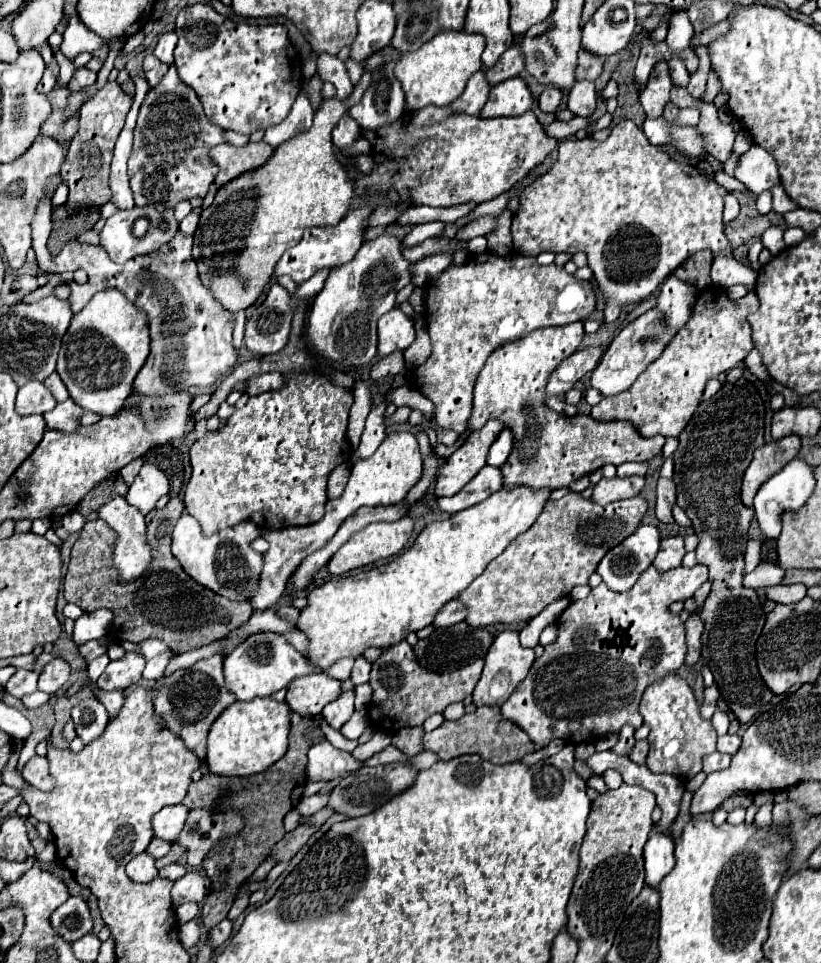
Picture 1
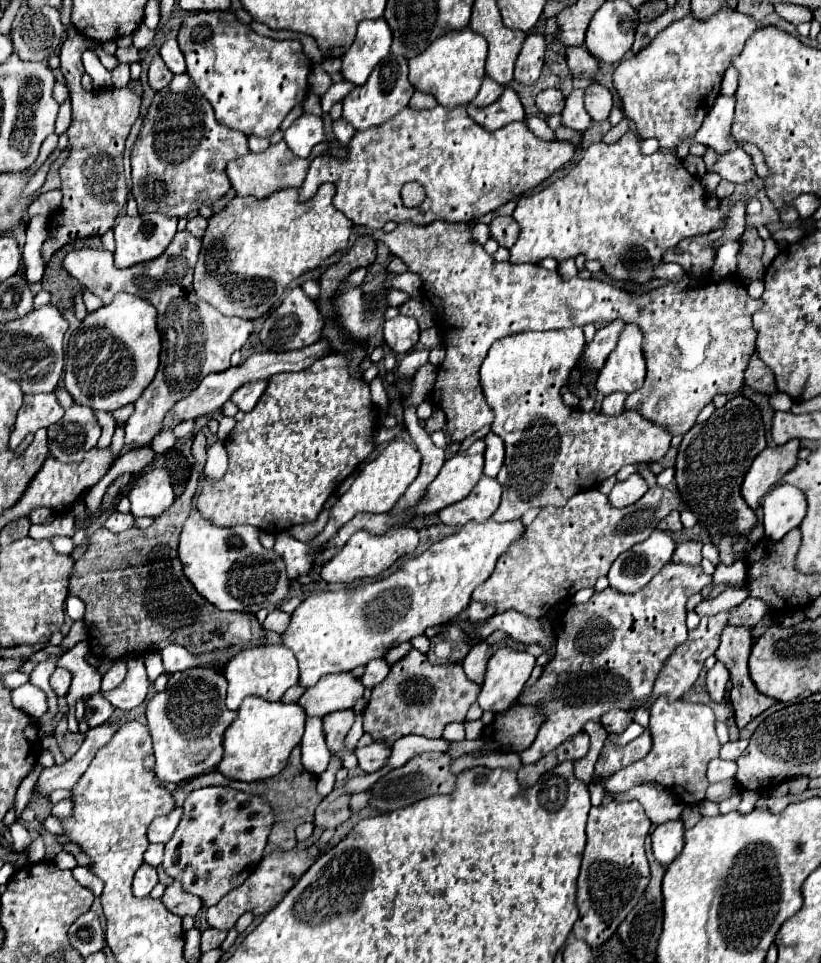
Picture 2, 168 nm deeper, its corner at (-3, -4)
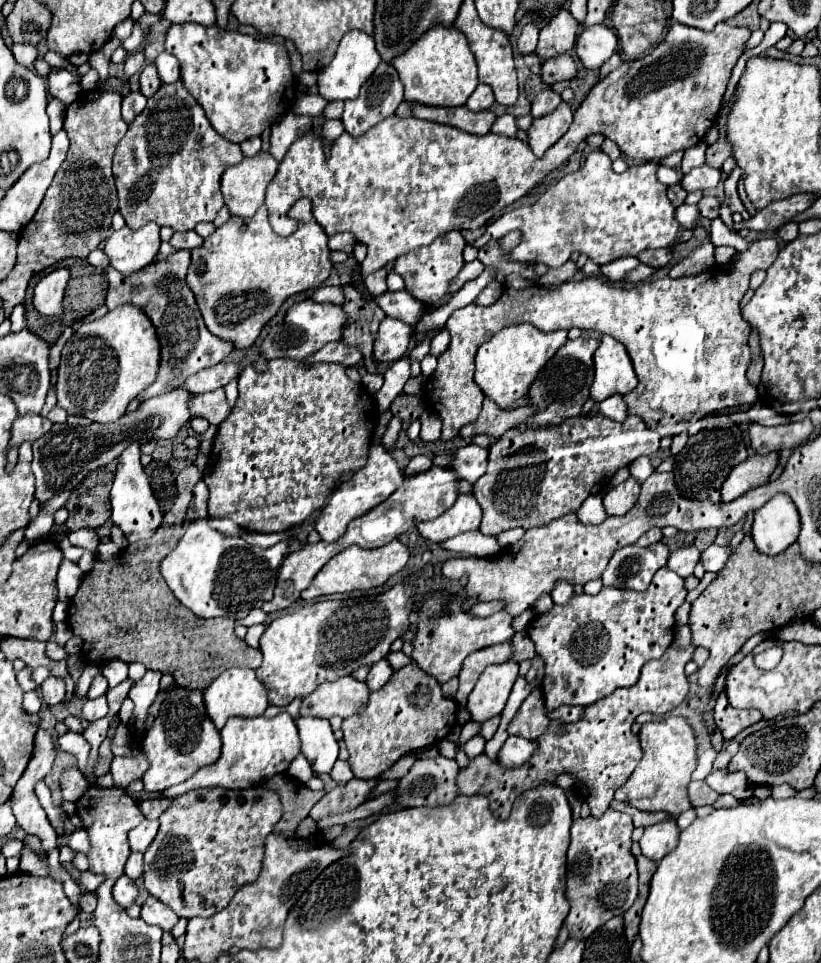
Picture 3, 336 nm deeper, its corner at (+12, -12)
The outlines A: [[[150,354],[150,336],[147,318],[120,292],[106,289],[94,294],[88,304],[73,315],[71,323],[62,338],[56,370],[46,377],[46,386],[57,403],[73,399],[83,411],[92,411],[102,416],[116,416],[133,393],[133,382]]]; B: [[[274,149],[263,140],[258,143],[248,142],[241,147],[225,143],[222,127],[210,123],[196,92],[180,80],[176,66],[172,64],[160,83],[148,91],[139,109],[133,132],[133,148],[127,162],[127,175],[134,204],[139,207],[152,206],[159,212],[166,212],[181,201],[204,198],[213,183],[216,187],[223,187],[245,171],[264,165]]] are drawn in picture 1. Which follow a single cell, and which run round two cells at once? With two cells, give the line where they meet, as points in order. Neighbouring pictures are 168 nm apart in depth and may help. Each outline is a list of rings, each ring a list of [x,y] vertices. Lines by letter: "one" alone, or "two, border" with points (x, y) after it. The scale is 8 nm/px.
A: two, border (55, 370), (63, 384), (70, 397)
B: two, border (224, 142), (215, 144), (207, 153), (208, 157), (217, 167), (213, 182)

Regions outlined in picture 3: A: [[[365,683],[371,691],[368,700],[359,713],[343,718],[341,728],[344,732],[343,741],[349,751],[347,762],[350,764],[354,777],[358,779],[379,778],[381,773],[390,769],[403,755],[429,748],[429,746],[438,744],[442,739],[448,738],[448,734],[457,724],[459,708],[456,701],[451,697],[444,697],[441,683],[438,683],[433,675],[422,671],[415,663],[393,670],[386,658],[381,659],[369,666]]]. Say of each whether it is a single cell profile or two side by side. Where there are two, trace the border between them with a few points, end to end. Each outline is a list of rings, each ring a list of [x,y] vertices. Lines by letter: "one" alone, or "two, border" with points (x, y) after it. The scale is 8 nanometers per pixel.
A: two, border (394, 670), (385, 683), (371, 692)

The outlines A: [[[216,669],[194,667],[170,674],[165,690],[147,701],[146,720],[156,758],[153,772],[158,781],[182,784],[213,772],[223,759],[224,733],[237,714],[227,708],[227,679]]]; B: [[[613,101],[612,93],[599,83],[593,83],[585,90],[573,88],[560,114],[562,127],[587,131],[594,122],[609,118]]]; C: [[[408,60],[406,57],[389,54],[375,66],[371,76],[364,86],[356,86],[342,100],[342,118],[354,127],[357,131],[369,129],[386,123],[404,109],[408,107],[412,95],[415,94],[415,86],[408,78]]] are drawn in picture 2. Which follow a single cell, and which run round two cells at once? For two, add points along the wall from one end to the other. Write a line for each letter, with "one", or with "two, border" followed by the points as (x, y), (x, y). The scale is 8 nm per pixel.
A: one
B: two, border (584, 90), (583, 104), (593, 122)
C: one

